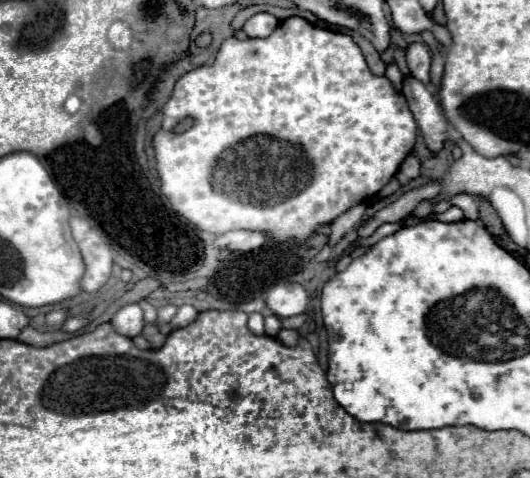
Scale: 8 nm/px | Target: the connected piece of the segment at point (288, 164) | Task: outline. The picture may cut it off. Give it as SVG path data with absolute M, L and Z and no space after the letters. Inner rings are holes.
M289 17L281 21L279 27L267 39L239 41L237 37L229 37L227 41L223 41L215 65L197 67L185 73L185 77L181 77L175 83L173 95L163 107L161 129L153 135L151 143L155 151L155 169L159 171L159 181L153 181L156 184L156 193L153 191L153 195L165 207L165 215L169 217L167 221L175 221L177 225L181 225L183 233L186 221L189 221L197 229L213 235L227 233L231 229L247 229L261 231L275 243L295 241L295 245L303 247L317 227L335 221L353 205L363 203L365 199L379 193L387 185L387 181L397 173L403 159L413 151L413 141L415 141L413 113L409 111L407 103L403 103L403 95L393 87L393 83L387 77L379 77L369 71L367 61L357 43L349 35L315 27L301 17ZM183 119L193 119L193 125L187 127L183 133L175 133L175 125L181 123Z

